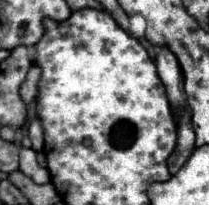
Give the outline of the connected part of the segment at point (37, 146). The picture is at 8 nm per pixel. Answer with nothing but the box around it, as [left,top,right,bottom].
[28,119,44,151]

